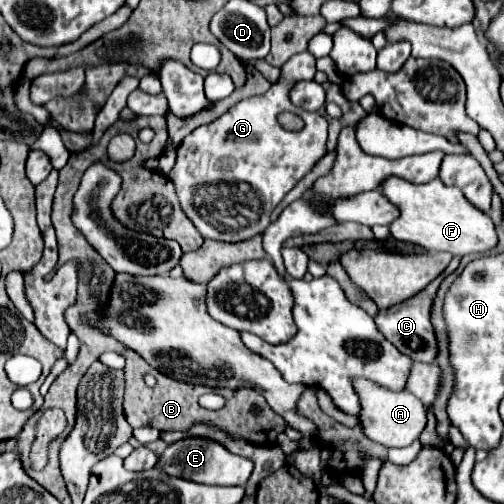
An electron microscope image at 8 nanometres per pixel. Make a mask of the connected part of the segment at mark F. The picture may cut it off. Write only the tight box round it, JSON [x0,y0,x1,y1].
[382,178,496,256]

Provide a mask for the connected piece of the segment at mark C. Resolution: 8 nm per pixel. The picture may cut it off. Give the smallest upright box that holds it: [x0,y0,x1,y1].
[374,258,458,362]

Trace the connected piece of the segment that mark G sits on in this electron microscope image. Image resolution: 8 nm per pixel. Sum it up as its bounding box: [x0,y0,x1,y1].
[168,52,328,242]

